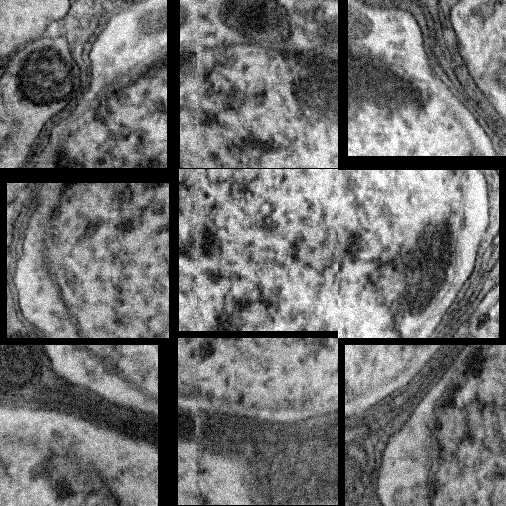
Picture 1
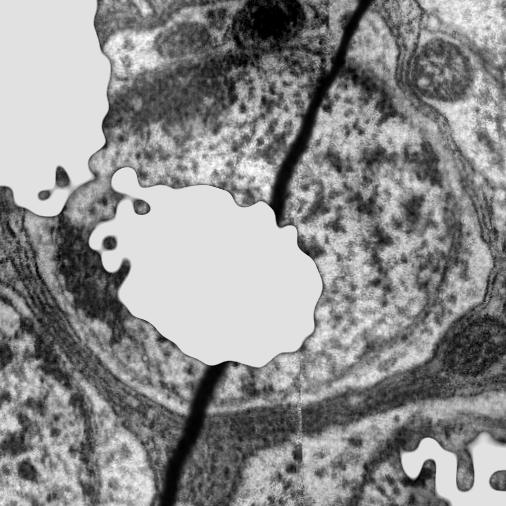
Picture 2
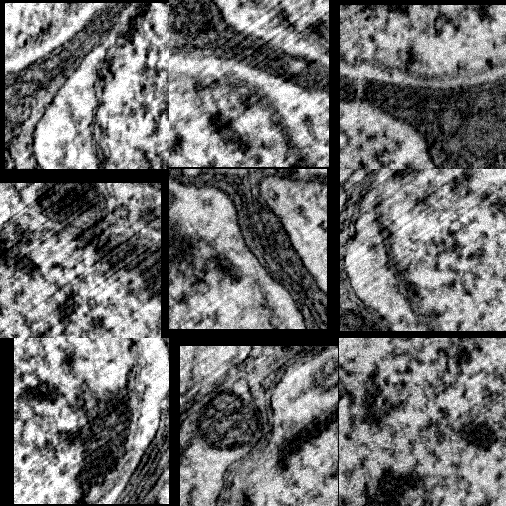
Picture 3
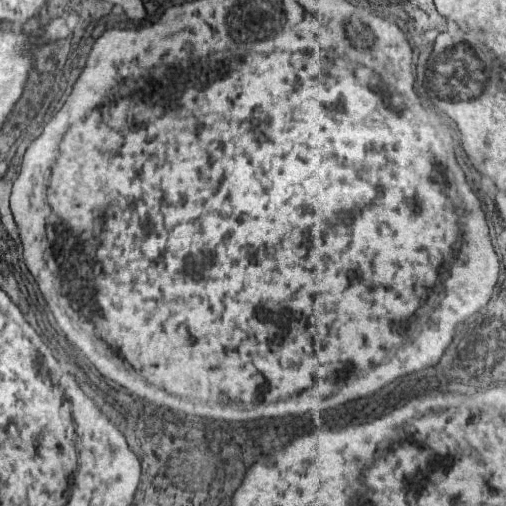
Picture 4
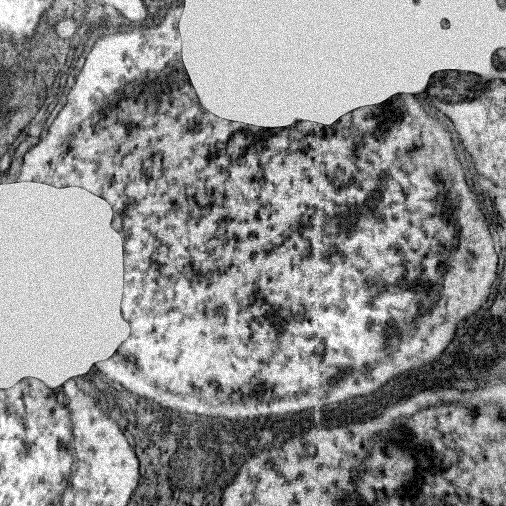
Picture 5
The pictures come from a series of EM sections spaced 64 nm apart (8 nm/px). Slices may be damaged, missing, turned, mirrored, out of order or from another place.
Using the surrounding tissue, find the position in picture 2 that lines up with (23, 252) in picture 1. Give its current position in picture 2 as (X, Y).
(481, 236)

